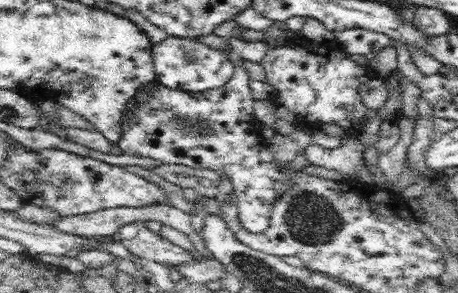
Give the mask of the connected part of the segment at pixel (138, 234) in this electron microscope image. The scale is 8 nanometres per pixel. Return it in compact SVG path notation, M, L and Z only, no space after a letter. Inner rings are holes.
M145 220L125 224L113 239L126 246L128 251L134 255L135 261L148 259L176 266L194 259L188 250L152 232Z

